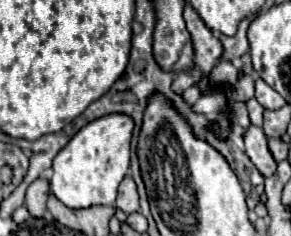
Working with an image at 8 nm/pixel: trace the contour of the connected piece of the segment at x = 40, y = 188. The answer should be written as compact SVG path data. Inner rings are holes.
M36 179L26 191L26 207L30 215L42 217L46 211L46 197L50 193L50 183L46 179Z

